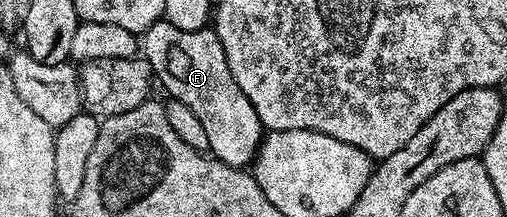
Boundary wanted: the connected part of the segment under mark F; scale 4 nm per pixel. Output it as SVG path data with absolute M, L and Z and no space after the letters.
M164 18L159 19L143 33L143 58L149 63L156 83L162 84L172 99L195 110L195 118L199 118L207 134L213 159L232 168L248 169L263 139L261 119L247 94L239 90L216 31L209 26L198 32L175 30Z

